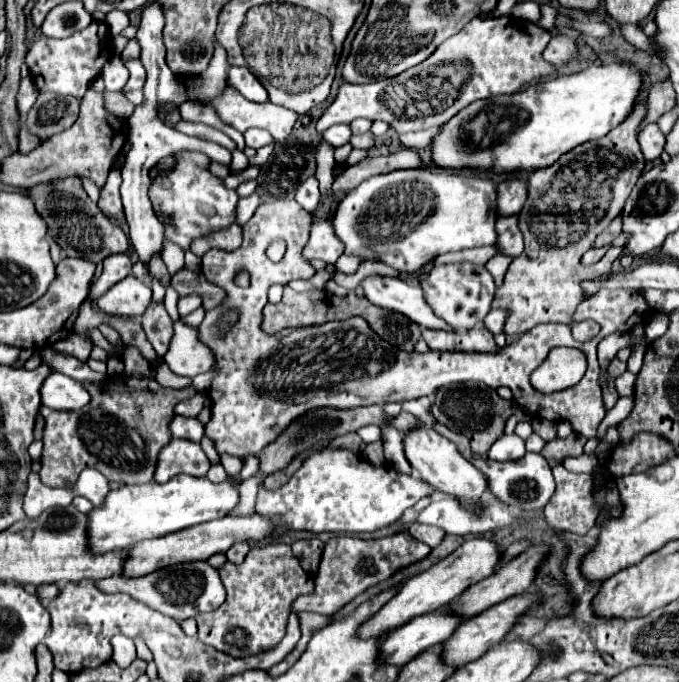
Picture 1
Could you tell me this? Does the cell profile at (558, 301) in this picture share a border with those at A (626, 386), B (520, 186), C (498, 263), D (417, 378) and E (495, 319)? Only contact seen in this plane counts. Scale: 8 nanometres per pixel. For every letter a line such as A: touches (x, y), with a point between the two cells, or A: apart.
A: apart
B: touches (527, 196)
C: touches (505, 272)
D: touches (554, 322)
E: touches (508, 315)

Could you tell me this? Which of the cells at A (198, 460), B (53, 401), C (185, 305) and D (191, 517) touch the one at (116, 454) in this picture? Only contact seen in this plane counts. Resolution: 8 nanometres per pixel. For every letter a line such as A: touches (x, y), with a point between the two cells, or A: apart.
A: touches (157, 457)
B: touches (72, 409)
C: apart
D: touches (138, 483)

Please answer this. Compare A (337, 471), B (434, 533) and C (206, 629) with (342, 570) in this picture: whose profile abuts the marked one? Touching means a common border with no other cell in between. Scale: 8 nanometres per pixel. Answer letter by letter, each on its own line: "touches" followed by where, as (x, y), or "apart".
A: touches (349, 533)
B: touches (418, 539)
C: touches (303, 594)

